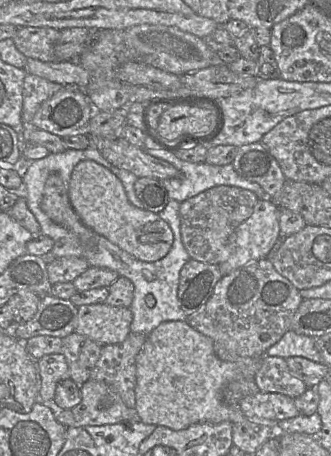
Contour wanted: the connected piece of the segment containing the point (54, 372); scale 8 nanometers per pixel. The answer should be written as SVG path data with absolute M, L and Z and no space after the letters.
M62 353L45 355L36 361L41 380L38 402L54 400L57 384L70 378L67 360Z

